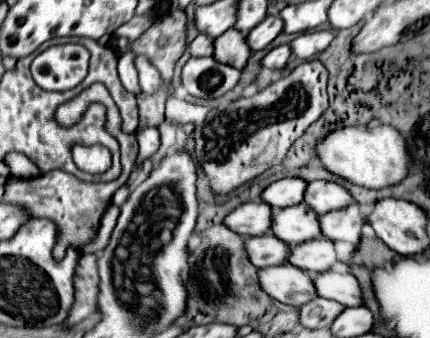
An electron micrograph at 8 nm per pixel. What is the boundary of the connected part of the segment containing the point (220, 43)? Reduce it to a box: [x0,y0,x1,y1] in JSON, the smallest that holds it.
[214,29,250,71]

